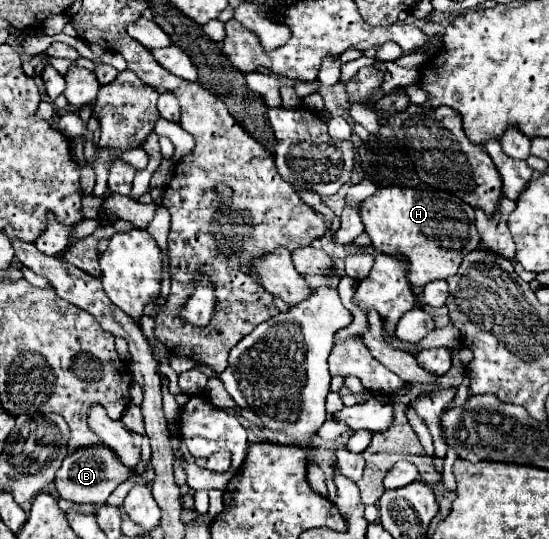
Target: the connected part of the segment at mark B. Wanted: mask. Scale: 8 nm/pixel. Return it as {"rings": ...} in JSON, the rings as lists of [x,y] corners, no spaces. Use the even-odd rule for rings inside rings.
{"rings":[[[100,442],[100,446],[84,446],[84,450],[76,450],[76,454],[68,454],[62,462],[62,468],[56,472],[54,484],[58,496],[64,500],[84,502],[84,504],[104,504],[112,494],[112,490],[118,484],[126,482],[132,476],[132,472],[134,470],[128,470],[128,466],[124,466],[120,458],[116,458],[114,450],[108,450]]]}

